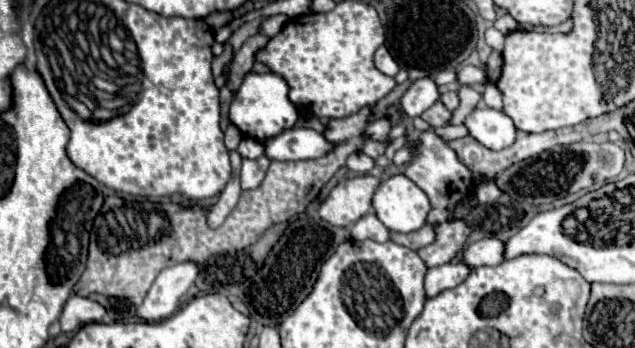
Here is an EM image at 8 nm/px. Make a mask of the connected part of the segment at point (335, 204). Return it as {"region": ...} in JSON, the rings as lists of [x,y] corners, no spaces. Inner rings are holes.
{"region":[[[362,174],[338,182],[320,206],[320,218],[334,226],[350,226],[372,208],[372,194],[380,184],[378,178]]]}

